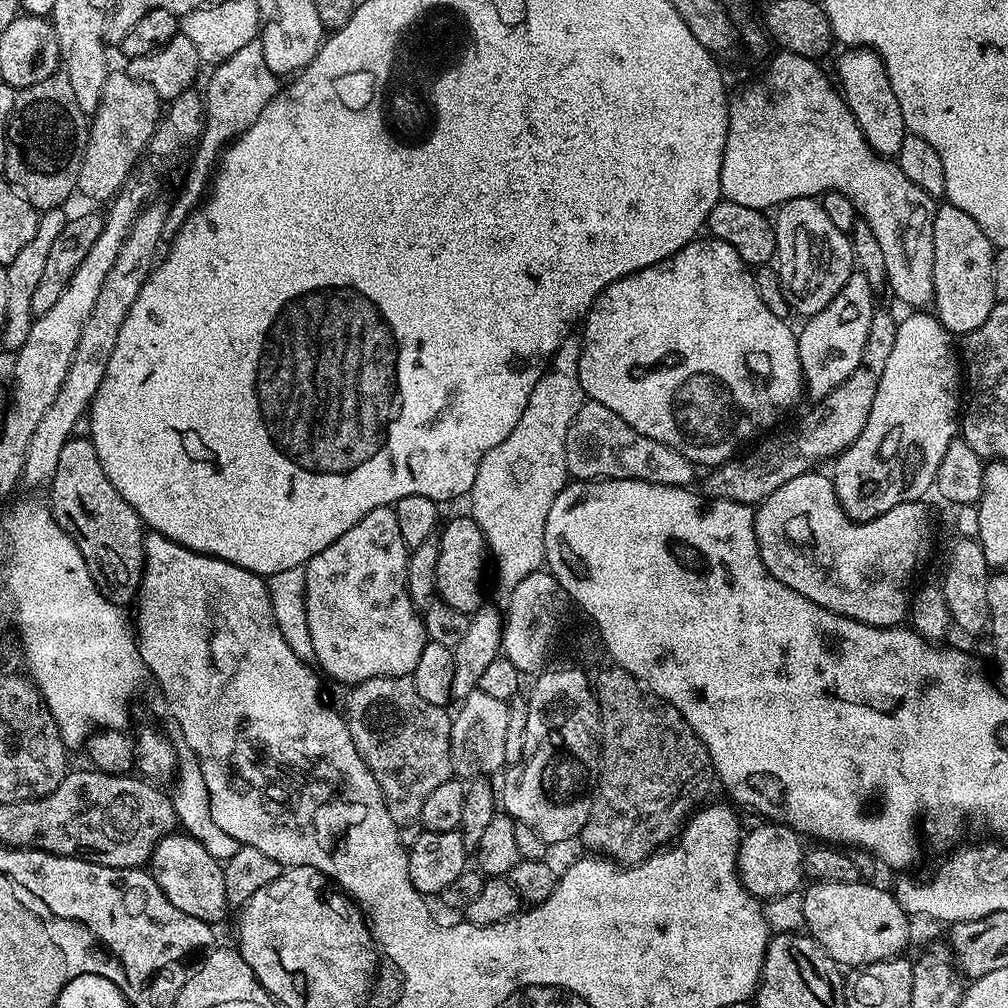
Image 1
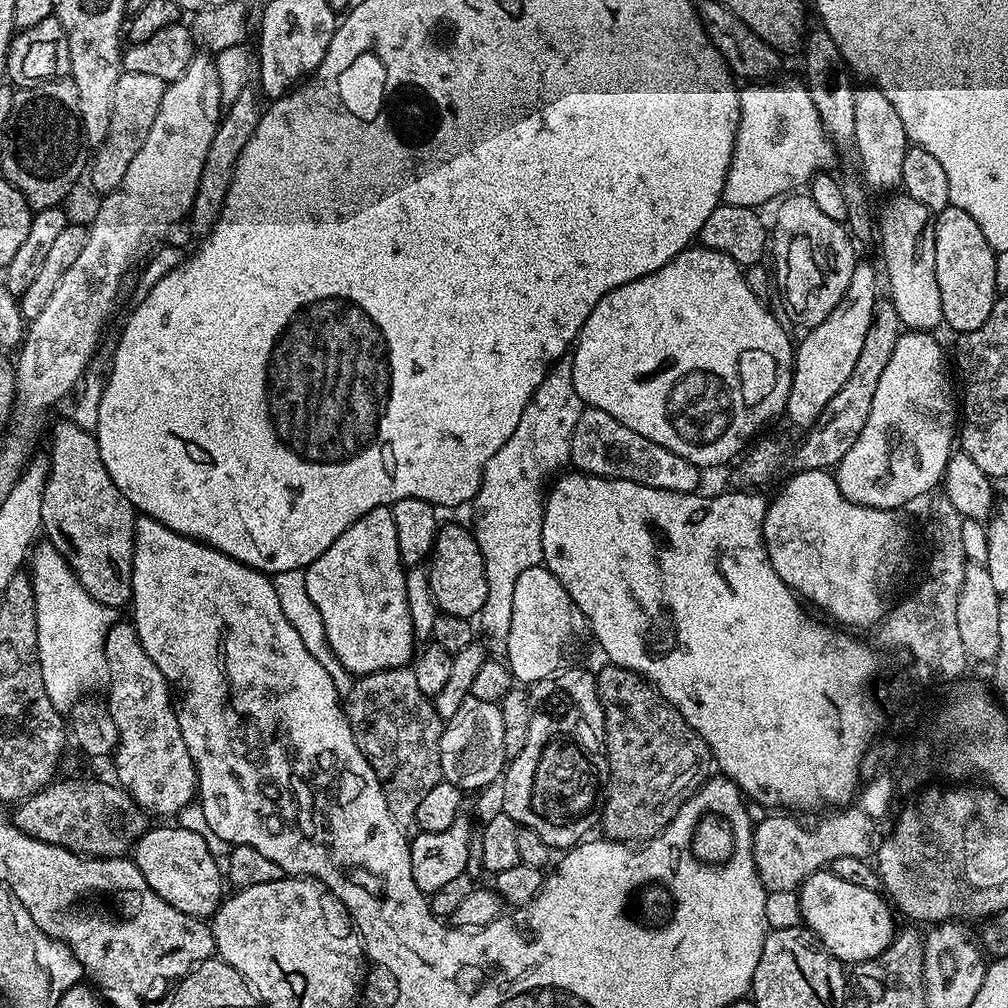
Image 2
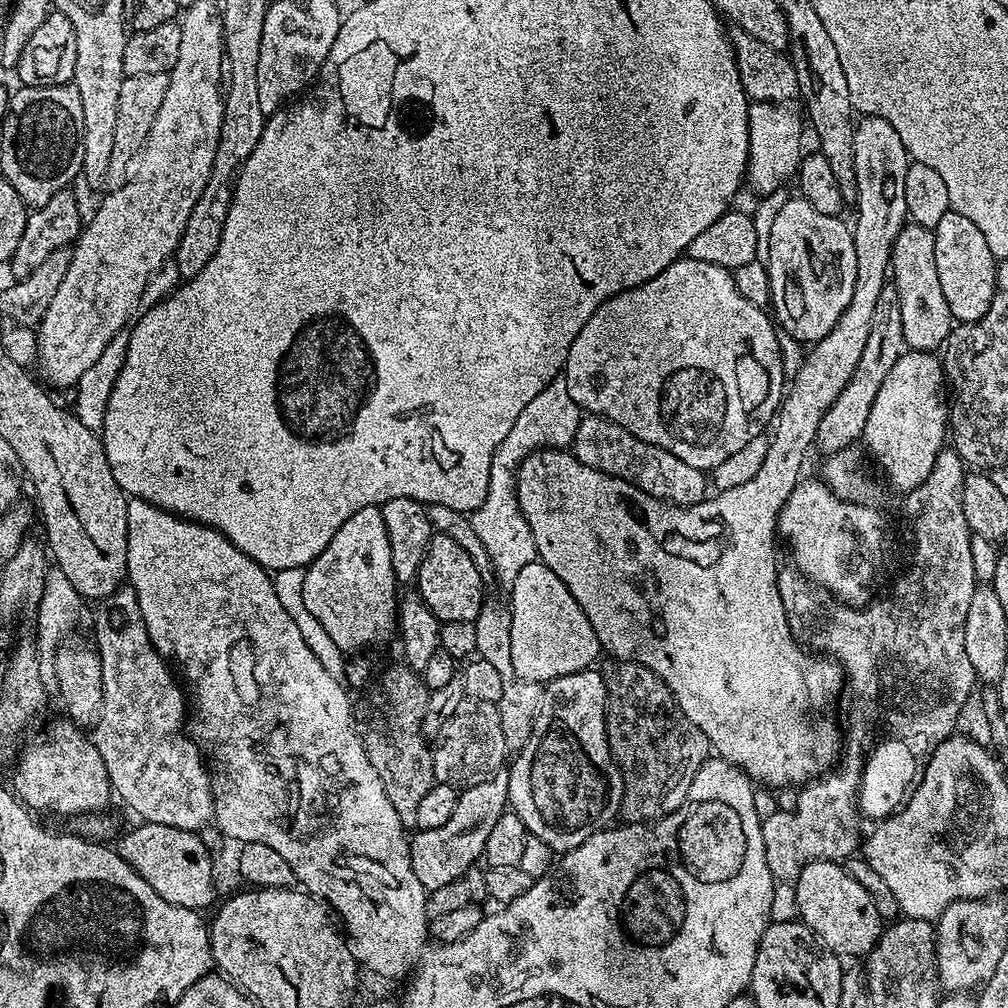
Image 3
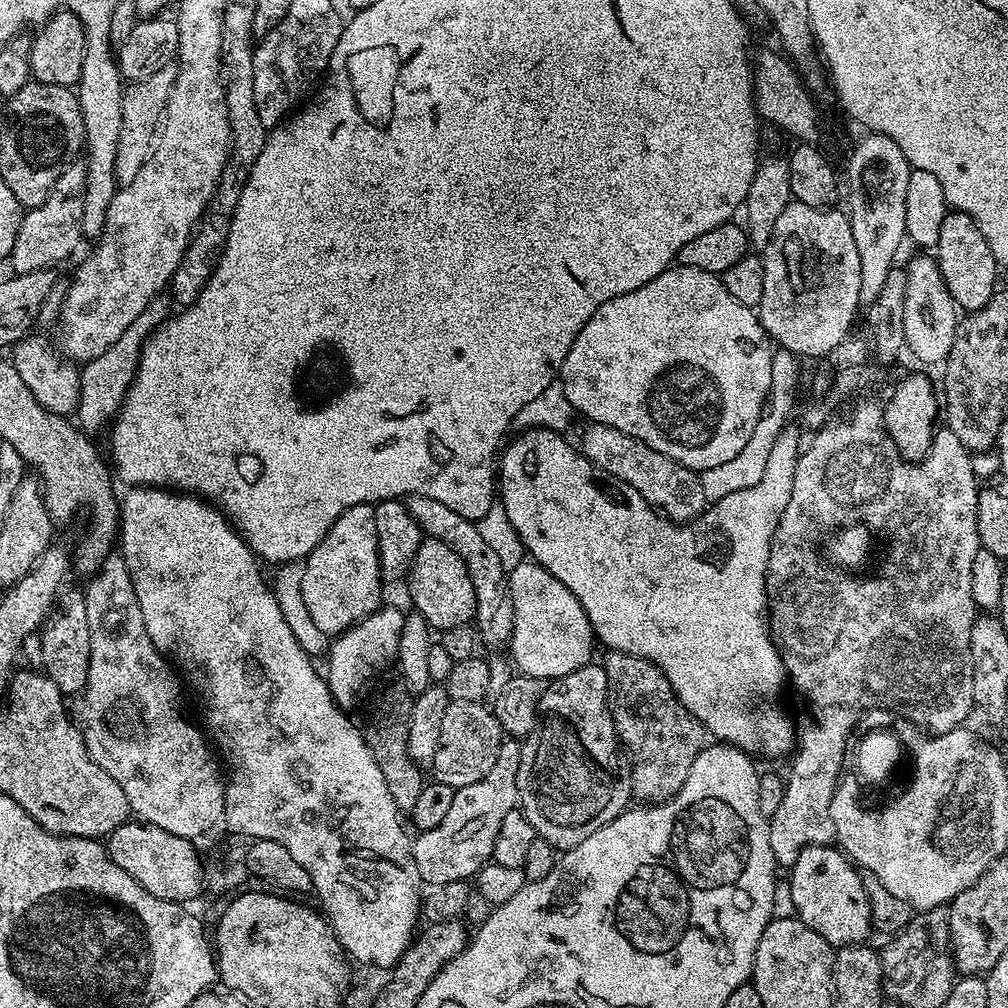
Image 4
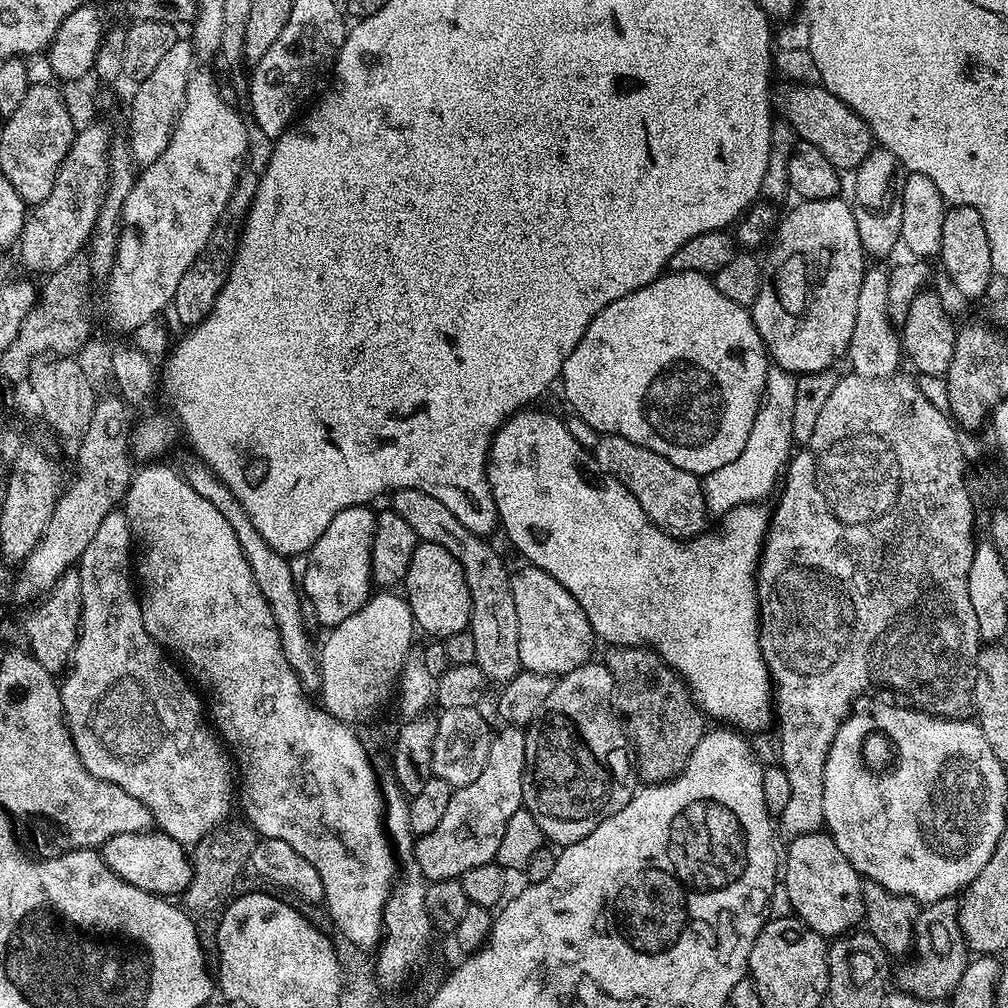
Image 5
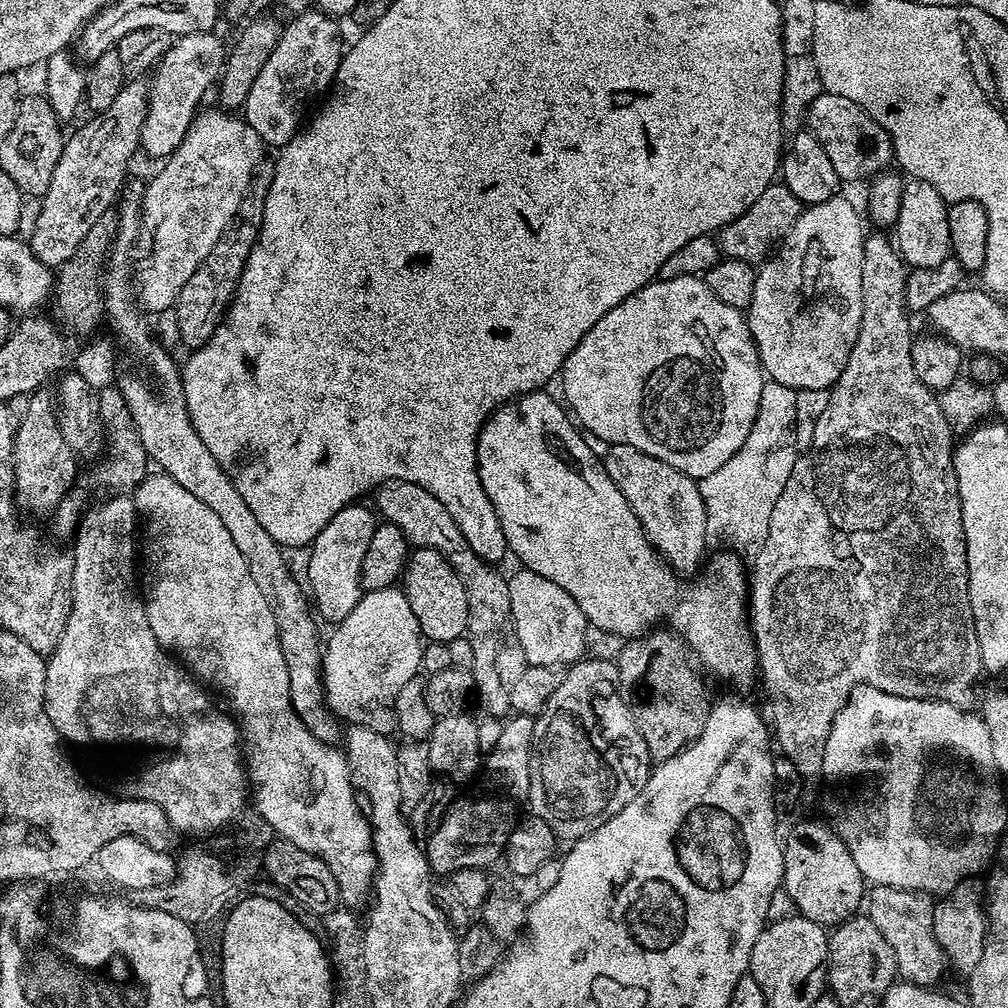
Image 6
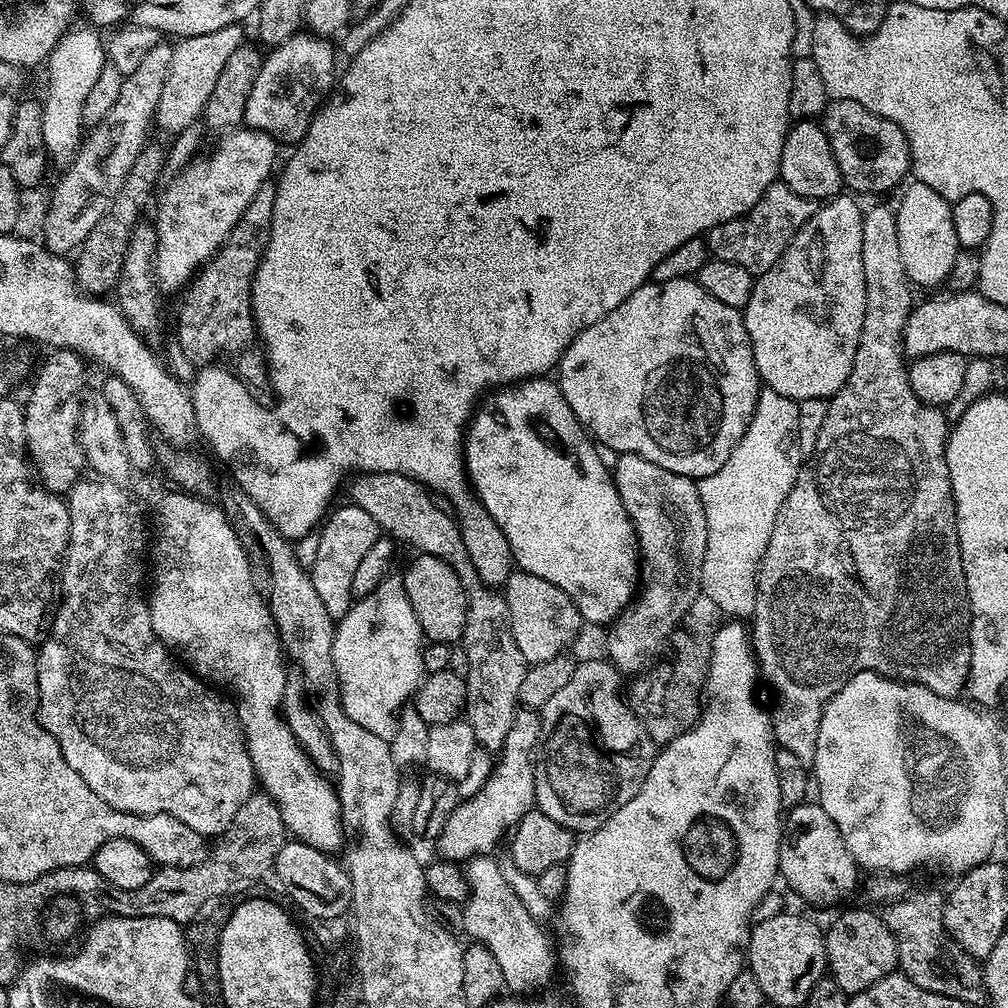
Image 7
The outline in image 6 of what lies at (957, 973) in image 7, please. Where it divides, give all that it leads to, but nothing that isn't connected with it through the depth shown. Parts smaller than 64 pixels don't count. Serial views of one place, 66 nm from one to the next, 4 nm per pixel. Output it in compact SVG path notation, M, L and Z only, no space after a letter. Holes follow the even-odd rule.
M873 885L866 894L866 915L882 932L890 950L894 950L896 971L901 981L916 984L919 988L932 988L944 976L946 957L936 941L932 927L934 896L931 892L916 892L905 888Z

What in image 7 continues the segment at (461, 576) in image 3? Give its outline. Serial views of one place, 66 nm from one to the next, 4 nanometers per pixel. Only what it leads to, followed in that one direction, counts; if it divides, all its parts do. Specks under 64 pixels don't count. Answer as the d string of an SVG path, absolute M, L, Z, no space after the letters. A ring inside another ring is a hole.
M416 554L416 557L408 564L408 569L402 572L404 589L411 615L415 623L422 626L425 637L433 644L455 645L464 639L464 627L466 626L466 610L468 609L468 596L464 592L462 582L458 574L448 563L437 556Z

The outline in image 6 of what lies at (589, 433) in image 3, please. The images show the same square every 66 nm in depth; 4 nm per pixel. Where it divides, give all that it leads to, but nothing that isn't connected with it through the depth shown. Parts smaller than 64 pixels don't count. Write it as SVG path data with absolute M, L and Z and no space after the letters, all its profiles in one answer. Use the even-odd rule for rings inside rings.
M611 445L602 459L606 474L610 474L614 486L622 490L648 540L667 560L668 567L677 574L695 573L696 563L705 559L704 547L710 544L706 530L706 506L702 502L699 483L682 474L682 470L642 450L634 450L634 446Z

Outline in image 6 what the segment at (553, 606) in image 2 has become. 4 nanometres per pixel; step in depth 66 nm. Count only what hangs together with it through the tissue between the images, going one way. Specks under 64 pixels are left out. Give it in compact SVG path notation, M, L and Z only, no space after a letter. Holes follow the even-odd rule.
M521 567L520 572L511 573L508 581L510 590L510 610L522 642L522 650L529 664L534 666L571 666L585 655L584 647L588 644L590 625L582 614L578 602L550 578Z

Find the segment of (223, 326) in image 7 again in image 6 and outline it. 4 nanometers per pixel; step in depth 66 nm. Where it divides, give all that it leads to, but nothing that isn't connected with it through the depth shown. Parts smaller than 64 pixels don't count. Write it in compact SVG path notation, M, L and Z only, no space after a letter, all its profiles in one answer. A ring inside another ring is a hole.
M275 159L261 160L246 190L246 198L242 198L242 206L238 206L236 219L230 222L222 238L214 242L214 250L206 254L206 262L202 262L202 266L194 270L190 282L186 282L186 286L182 286L182 294L178 294L174 307L178 316L179 333L182 334L185 346L190 350L200 348L215 334L216 327L228 311L232 295L235 294L238 282L242 278L242 270L250 258L250 250L260 239L260 227L266 210L266 194L270 190L275 169Z

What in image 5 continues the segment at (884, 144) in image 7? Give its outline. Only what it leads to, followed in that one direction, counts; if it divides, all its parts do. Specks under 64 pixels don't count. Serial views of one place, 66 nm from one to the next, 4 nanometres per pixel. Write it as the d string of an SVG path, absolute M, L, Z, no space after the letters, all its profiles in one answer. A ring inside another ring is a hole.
M821 83L801 84L789 87L784 96L783 119L793 126L797 137L810 146L818 146L826 158L838 169L855 170L867 158L874 147L870 126L842 98L830 94Z

